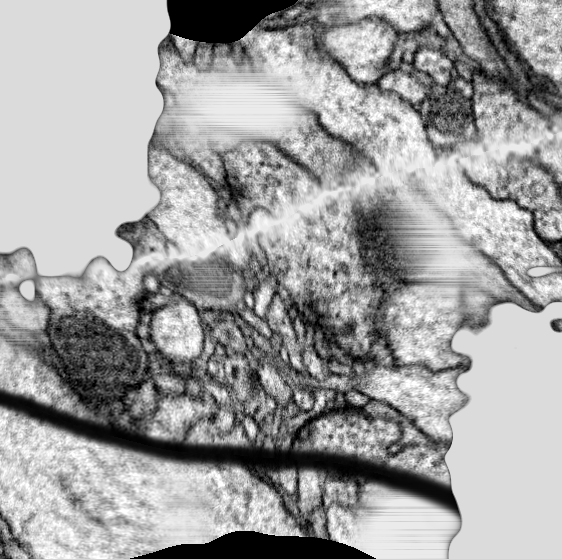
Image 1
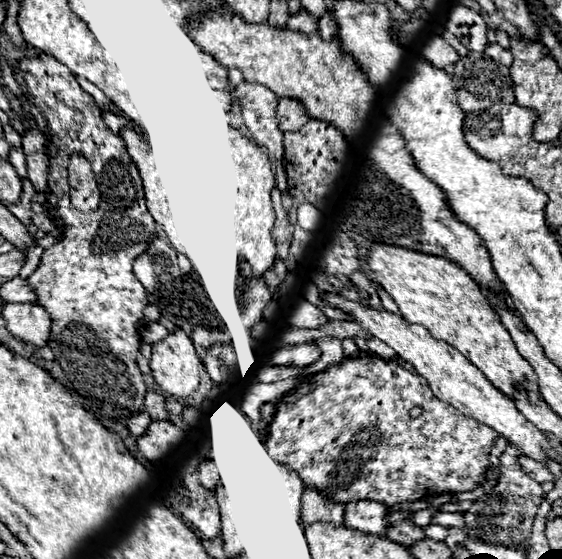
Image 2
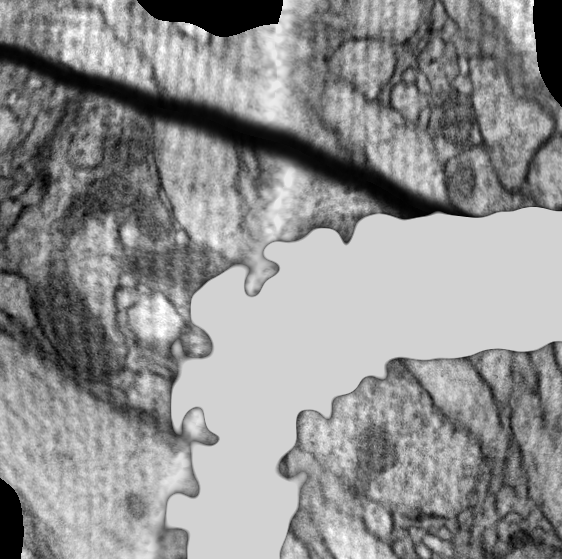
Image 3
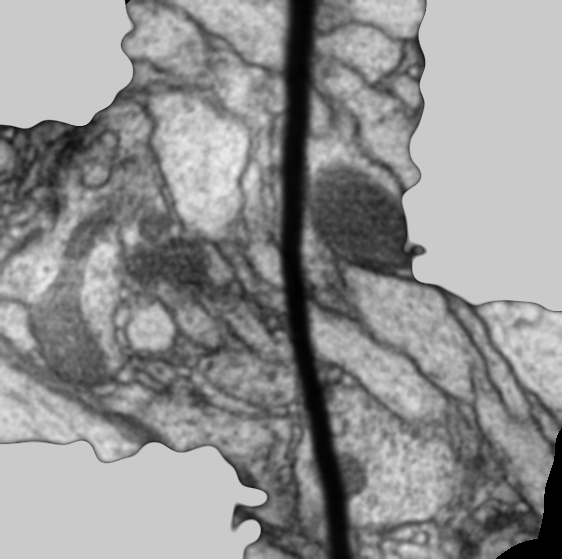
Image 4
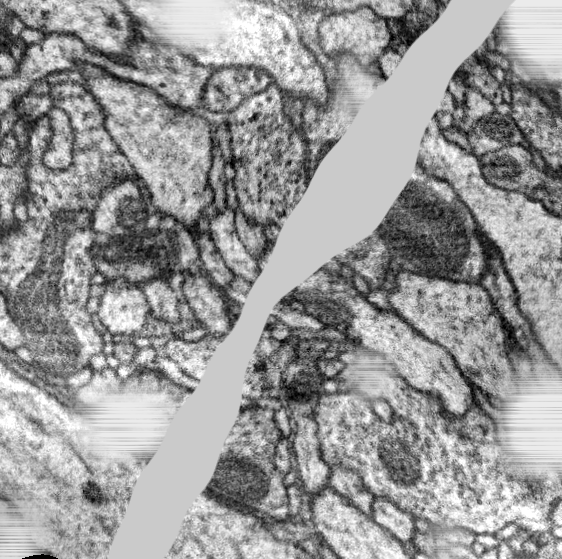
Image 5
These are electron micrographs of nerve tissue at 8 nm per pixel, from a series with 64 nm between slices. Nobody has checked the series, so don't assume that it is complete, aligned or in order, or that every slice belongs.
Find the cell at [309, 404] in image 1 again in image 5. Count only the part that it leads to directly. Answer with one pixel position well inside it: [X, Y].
[330, 368]

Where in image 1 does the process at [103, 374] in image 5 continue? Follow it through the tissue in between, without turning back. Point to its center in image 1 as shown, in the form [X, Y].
[177, 418]

